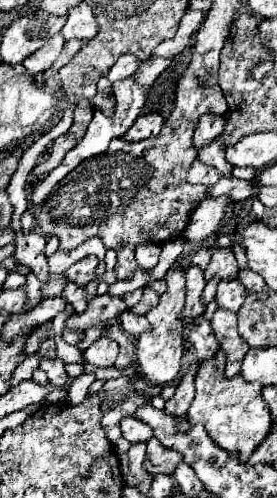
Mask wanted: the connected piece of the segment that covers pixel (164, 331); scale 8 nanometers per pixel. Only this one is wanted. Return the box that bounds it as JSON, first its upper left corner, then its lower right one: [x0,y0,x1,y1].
[136,268,186,384]

